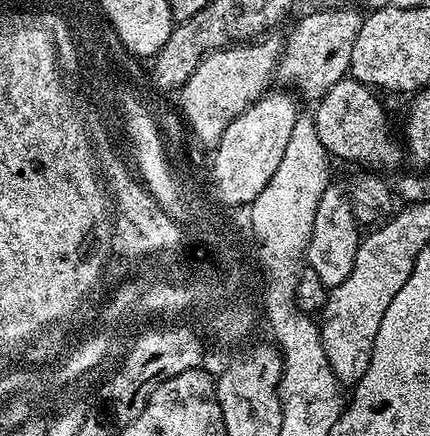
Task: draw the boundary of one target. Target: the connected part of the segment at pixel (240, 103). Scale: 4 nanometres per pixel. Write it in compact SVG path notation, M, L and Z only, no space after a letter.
M265 34L251 42L229 44L203 56L190 78L178 89L179 115L205 149L215 149L226 126L269 91L282 51L281 37Z

